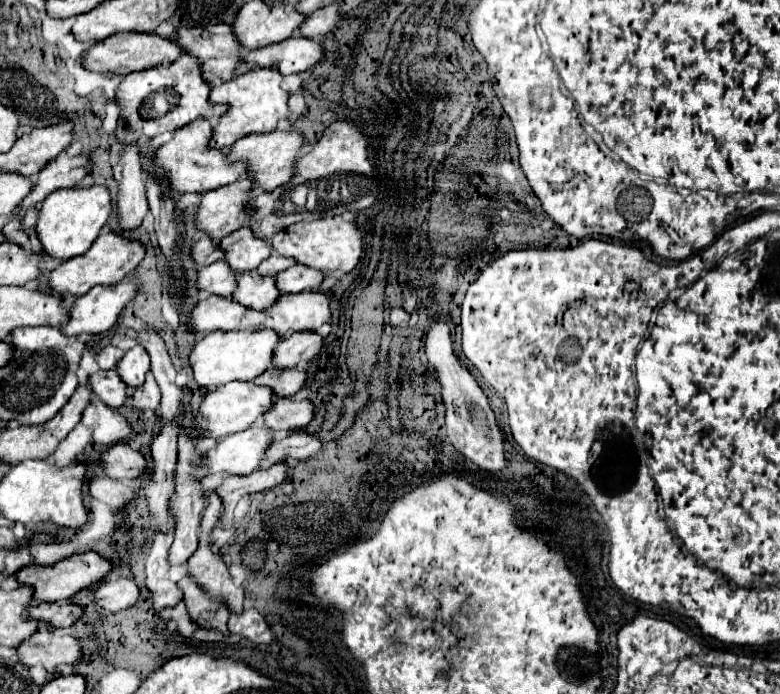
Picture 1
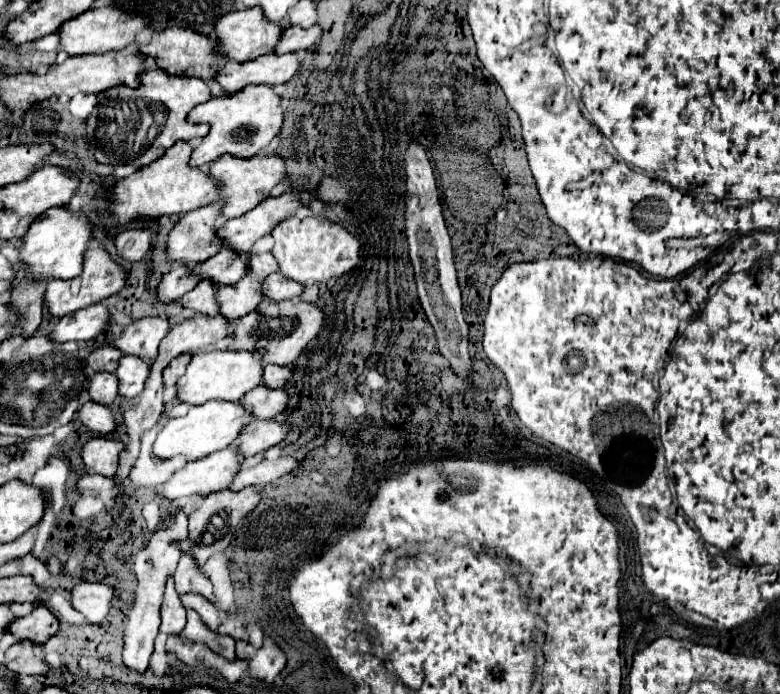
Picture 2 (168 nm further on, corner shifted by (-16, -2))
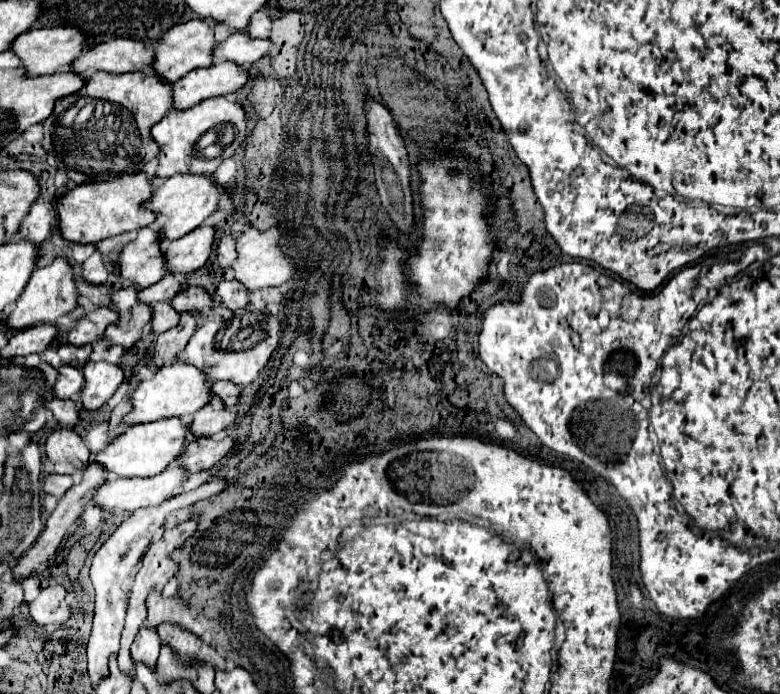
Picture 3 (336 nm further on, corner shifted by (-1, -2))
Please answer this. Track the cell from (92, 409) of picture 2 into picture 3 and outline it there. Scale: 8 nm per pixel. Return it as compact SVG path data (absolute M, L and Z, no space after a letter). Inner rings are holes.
M53 399L53 401L47 403L47 407L51 409L53 417L65 427L75 427L75 425L81 423L79 405L71 399Z

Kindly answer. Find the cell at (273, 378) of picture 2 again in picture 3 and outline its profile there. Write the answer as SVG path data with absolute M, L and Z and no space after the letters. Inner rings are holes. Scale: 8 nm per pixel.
M215 381L215 383L213 383L213 393L219 395L219 397L225 401L225 405L233 407L233 405L239 401L241 387L237 387L237 385L229 383L229 381Z

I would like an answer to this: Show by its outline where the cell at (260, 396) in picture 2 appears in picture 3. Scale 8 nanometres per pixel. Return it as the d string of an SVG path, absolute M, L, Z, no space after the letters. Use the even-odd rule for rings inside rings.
M213 397L201 411L195 413L193 421L191 421L191 431L195 435L195 439L203 437L203 435L215 435L227 427L231 427L237 419L237 411L231 407L225 407L225 403L221 403L221 399Z

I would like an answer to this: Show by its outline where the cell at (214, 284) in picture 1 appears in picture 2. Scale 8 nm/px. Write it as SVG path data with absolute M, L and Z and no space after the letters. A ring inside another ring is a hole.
M200 281L192 291L188 291L182 297L182 307L190 309L192 315L216 315L216 303L212 303L212 295L216 293L216 287L208 287L208 283Z

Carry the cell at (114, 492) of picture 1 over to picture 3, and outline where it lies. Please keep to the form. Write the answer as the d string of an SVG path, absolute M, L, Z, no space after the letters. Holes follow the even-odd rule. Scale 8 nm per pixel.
M51 473L51 475L45 477L45 483L43 483L43 491L49 493L49 495L55 495L57 499L61 499L71 487L73 487L73 477L71 475Z

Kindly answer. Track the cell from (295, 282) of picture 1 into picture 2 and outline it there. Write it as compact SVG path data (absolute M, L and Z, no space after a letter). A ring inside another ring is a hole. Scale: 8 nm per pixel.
M272 273L262 281L260 293L270 301L282 301L282 299L298 297L302 289L304 287L300 287L300 283L292 283L290 279L284 279L284 275L280 273Z

